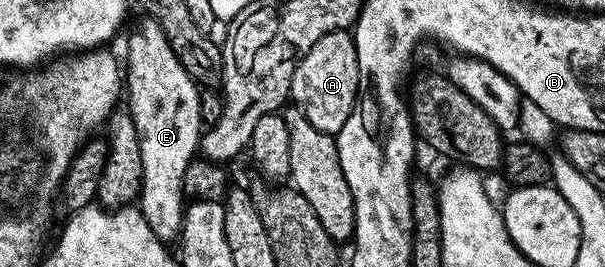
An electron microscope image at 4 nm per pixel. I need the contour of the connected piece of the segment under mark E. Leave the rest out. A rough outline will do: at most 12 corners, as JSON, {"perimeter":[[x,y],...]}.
{"perimeter":[[159,22],[129,38],[123,82],[143,162],[139,209],[176,239],[201,90]]}

